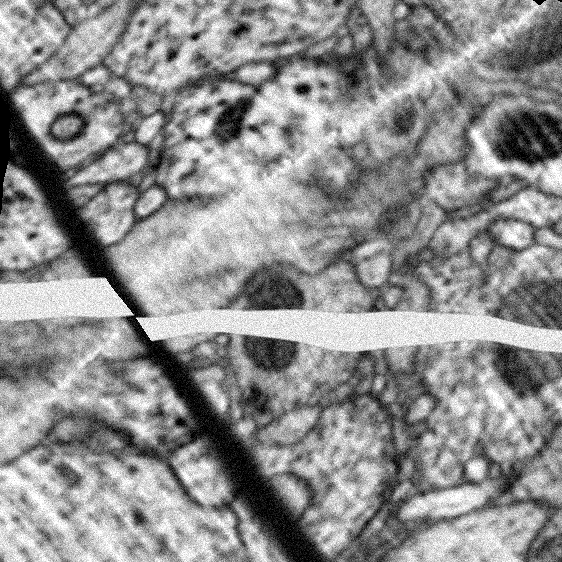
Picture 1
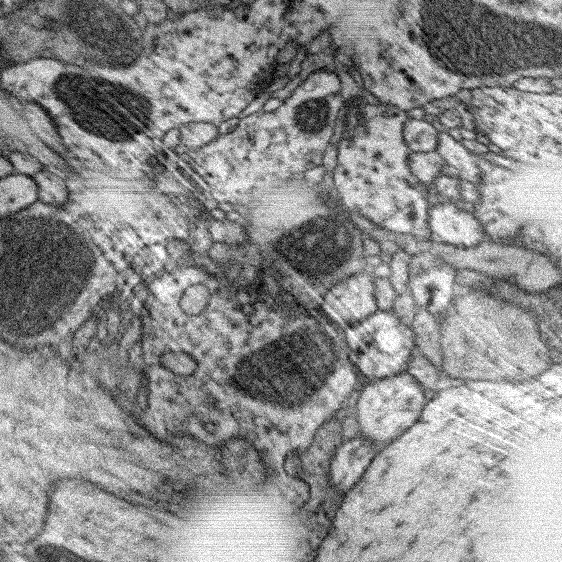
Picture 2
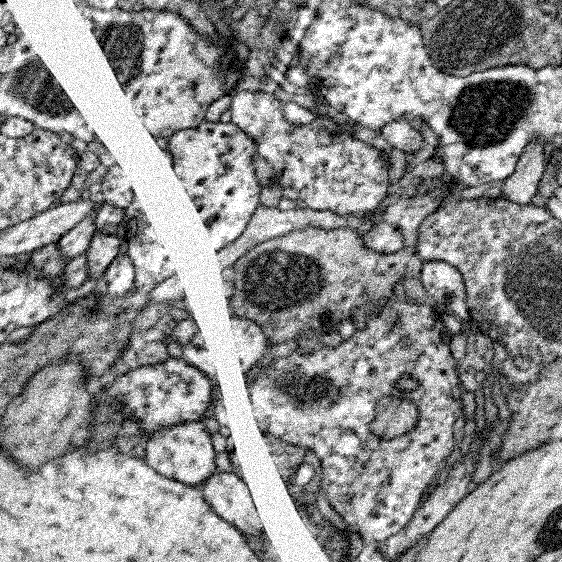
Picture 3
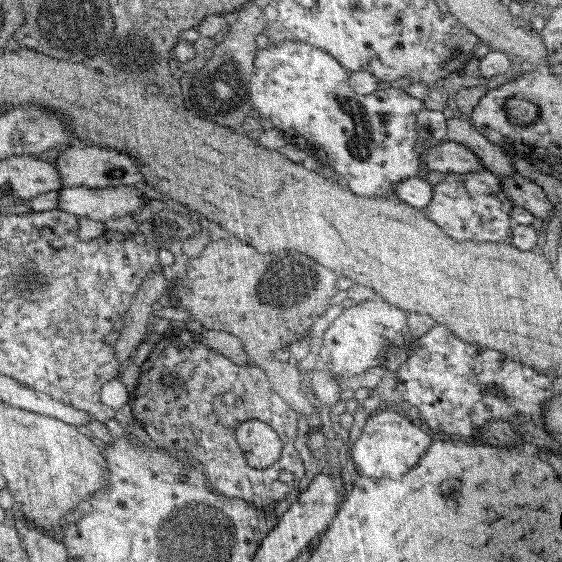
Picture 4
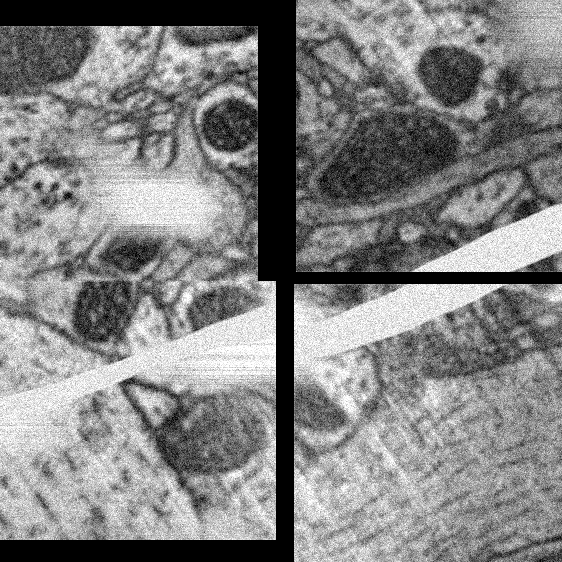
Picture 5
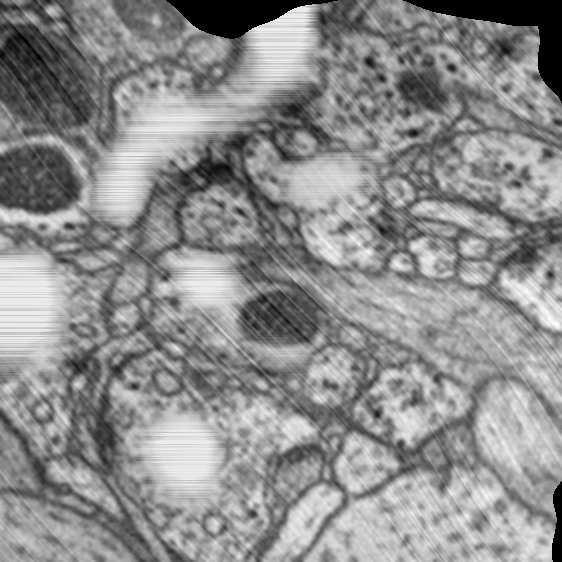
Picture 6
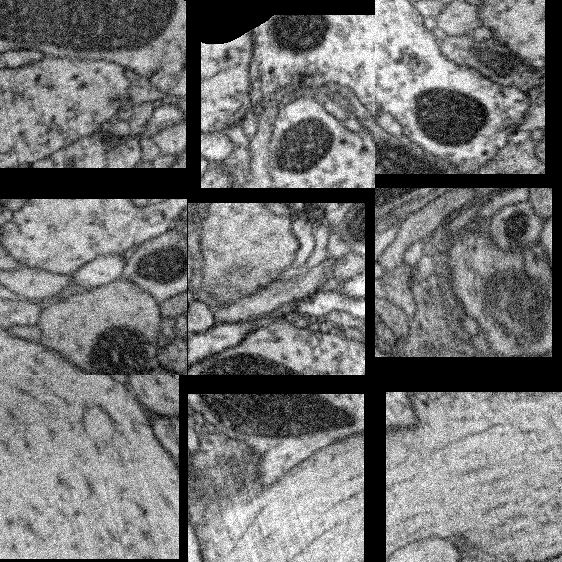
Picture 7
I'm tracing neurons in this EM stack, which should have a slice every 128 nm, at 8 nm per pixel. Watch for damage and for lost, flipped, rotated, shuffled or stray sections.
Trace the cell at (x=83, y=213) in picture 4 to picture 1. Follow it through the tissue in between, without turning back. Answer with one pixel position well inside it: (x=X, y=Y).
(x=513, y=234)

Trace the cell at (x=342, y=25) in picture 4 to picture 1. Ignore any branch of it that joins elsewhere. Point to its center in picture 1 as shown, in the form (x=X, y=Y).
(x=239, y=3)

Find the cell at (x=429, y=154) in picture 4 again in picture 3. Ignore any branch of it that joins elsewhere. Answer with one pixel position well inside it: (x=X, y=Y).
(x=48, y=227)

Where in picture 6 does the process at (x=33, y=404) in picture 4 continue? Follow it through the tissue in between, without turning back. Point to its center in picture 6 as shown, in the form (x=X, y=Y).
(x=87, y=482)

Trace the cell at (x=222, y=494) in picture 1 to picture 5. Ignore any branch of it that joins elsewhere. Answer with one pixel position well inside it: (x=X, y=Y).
(x=145, y=342)

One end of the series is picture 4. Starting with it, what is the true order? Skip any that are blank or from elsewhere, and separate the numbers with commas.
4, 1, 6, 3, 2, 7, 5

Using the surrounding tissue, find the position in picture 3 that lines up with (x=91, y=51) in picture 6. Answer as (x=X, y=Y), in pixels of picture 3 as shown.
(x=430, y=9)

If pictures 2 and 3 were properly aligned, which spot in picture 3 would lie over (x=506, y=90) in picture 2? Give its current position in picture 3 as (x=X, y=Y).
(x=29, y=134)

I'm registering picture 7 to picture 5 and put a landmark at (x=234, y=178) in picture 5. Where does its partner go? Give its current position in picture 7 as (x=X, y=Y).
(x=284, y=207)

